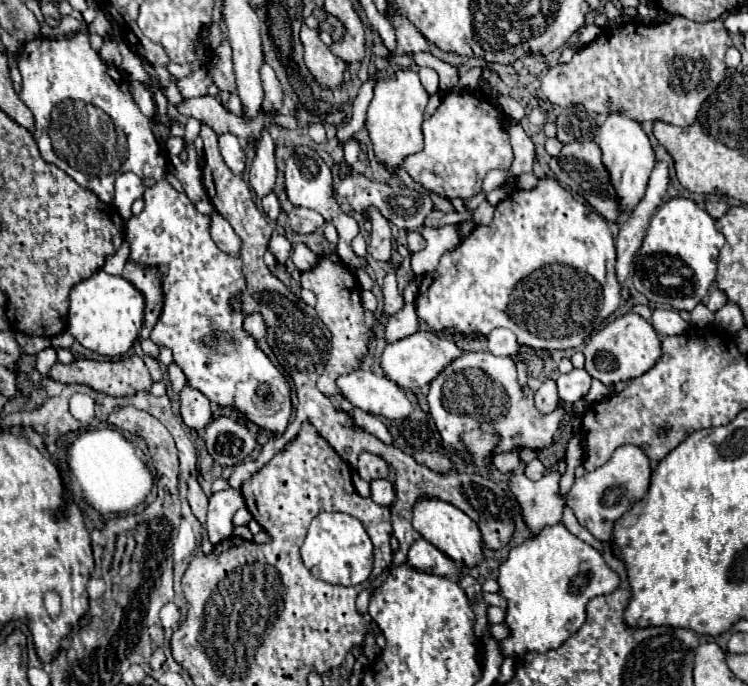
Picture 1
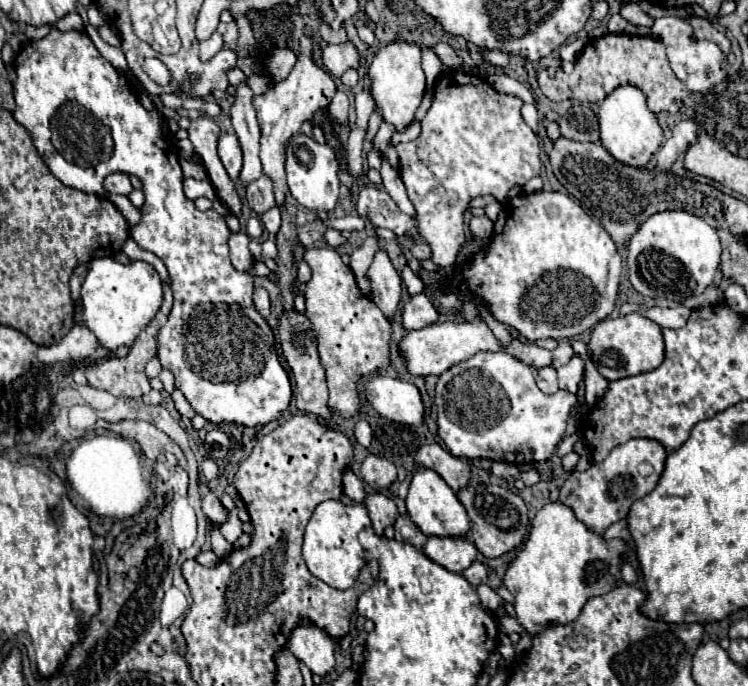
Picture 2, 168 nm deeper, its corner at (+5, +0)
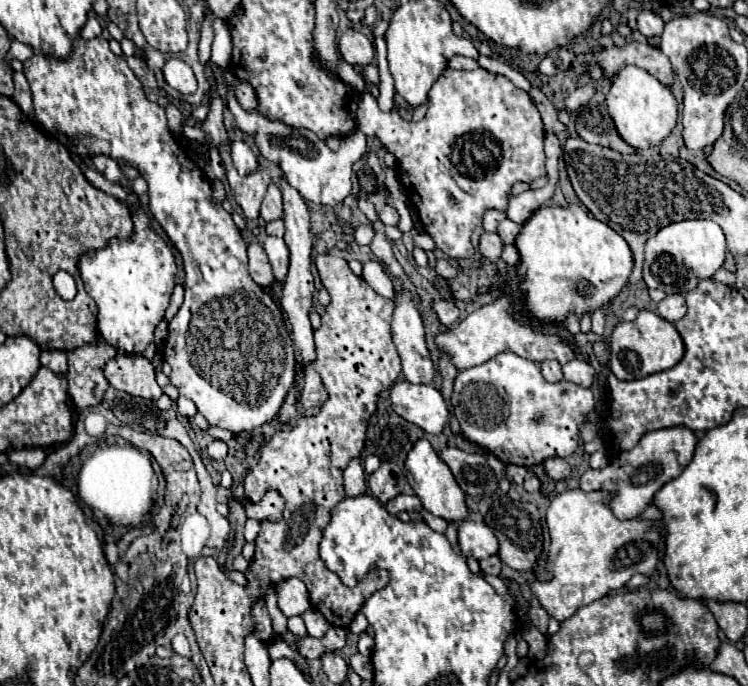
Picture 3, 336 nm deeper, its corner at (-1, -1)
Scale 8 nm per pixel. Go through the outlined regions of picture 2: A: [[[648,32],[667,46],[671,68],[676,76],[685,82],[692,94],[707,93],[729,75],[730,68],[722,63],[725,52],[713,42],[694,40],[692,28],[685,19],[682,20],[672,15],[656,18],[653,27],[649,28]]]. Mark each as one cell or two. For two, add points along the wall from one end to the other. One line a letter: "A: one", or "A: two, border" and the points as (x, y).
A: one

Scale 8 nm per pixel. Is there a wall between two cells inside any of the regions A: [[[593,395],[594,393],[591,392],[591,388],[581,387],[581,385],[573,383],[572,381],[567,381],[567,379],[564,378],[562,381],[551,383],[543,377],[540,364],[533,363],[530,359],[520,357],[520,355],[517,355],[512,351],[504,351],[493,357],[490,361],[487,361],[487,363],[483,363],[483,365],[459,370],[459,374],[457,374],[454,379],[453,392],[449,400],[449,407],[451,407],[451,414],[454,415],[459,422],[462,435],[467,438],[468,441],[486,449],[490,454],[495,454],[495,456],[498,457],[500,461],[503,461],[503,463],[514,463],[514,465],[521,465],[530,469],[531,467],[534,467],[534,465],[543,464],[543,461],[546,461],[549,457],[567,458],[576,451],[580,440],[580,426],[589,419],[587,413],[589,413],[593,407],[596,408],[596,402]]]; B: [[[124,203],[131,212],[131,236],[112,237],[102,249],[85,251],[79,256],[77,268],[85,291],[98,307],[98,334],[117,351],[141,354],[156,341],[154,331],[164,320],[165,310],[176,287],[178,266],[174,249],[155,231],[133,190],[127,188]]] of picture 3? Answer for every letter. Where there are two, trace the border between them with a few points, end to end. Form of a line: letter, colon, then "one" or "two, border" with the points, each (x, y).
A: one
B: one

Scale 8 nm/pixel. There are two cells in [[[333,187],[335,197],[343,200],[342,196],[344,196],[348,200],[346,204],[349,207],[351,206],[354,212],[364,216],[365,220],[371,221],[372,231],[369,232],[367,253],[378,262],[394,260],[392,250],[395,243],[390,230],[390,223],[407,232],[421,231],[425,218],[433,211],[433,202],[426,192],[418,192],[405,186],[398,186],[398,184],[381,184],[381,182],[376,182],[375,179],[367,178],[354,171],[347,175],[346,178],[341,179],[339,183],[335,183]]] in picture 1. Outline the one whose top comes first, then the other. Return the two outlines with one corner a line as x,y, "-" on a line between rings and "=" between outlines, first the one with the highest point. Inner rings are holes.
354,171
346,178
341,179
339,183
335,183
333,187
335,197
343,200
342,196
344,196
348,200
346,204
349,207
351,206
354,212
364,216
365,220
369,220
368,209
374,207
388,220
388,223
392,223
407,232
421,231
425,218
433,211
433,202
426,192
418,192
405,186
398,186
398,184
381,184
381,182
376,182
375,179
367,178
=
374,207
368,209
368,214
369,221
372,224
372,231
369,232
367,253
378,262
390,262
394,260
392,250
395,247
395,243
390,230
390,223

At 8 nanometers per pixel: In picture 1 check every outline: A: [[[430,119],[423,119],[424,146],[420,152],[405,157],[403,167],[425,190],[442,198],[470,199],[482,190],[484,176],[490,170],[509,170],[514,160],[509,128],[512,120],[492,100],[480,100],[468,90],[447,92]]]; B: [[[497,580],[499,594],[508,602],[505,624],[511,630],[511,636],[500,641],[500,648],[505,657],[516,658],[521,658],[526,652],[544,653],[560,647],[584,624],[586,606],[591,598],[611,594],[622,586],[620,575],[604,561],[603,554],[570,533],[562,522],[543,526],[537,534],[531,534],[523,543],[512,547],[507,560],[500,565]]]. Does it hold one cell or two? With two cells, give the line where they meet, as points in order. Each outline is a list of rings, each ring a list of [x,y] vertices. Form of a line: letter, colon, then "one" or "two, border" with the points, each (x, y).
A: one
B: one

